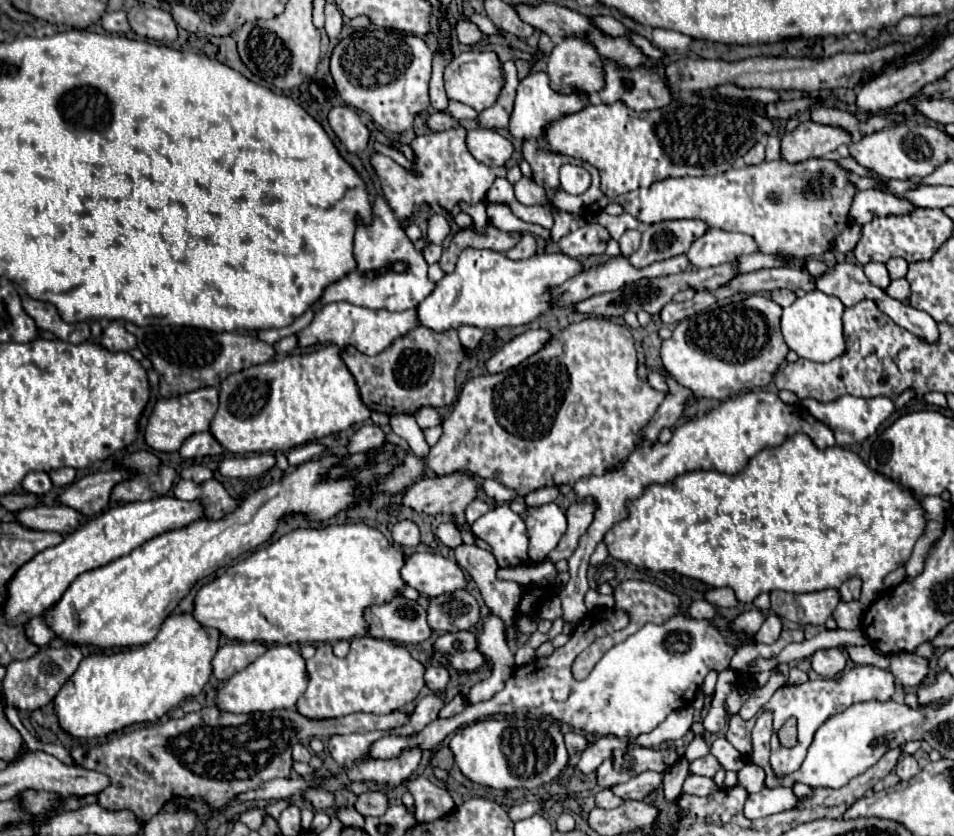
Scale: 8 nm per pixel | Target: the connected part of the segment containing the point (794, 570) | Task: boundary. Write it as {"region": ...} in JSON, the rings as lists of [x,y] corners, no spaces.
{"region":[[[806,434],[788,438],[782,446],[760,450],[748,466],[734,476],[716,470],[692,470],[670,484],[650,484],[636,500],[626,502],[628,518],[616,522],[604,536],[614,560],[630,562],[652,572],[676,572],[716,588],[732,588],[744,604],[762,592],[784,590],[794,594],[840,588],[852,576],[862,578],[864,606],[884,592],[884,576],[904,564],[914,542],[924,532],[924,512],[918,500],[870,470],[862,458],[846,448],[818,450]]]}

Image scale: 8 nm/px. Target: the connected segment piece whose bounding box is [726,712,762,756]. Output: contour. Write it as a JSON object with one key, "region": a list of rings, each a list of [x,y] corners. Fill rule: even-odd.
{"region":[[[758,712],[758,714],[756,714],[752,720],[748,720],[748,722],[740,720],[738,714],[732,716],[732,720],[730,720],[730,730],[728,730],[728,734],[726,734],[726,740],[728,740],[742,756],[748,756],[748,754],[752,752],[750,730],[752,730],[752,726],[754,726],[754,722],[756,722],[756,718],[758,718],[760,714],[762,714],[762,712]]]}

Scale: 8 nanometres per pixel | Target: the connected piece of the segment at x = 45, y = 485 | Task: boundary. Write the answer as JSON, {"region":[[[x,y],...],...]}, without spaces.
{"region":[[[30,472],[24,480],[22,480],[22,490],[28,494],[46,494],[52,490],[52,482],[48,478],[46,472]]]}

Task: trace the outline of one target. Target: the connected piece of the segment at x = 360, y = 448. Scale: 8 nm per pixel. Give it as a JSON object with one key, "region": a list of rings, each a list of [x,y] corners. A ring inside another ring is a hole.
{"region":[[[362,426],[360,430],[354,432],[354,436],[348,440],[348,454],[356,454],[356,452],[364,452],[364,450],[370,450],[370,448],[376,448],[380,444],[384,444],[386,438],[384,438],[384,432],[378,428],[378,426]]]}

